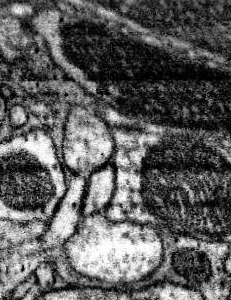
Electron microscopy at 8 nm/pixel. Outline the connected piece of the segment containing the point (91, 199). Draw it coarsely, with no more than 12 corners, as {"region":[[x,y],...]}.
{"region":[[113,164],[87,180],[81,216],[103,212],[115,190]]}

